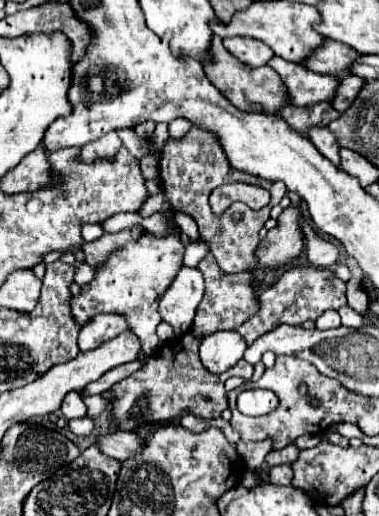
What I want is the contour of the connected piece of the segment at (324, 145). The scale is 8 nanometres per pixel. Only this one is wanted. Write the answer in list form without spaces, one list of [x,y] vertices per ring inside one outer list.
[[[313,126],[307,132],[309,140],[315,144],[315,148],[327,158],[331,160],[335,166],[339,166],[339,144],[333,136],[333,132],[327,126]]]

